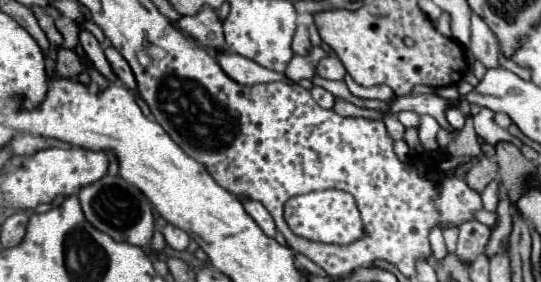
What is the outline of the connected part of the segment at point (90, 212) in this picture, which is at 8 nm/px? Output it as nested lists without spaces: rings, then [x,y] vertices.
[[[104,175],[98,183],[86,185],[80,193],[78,193],[82,211],[86,215],[86,219],[102,233],[110,235],[114,241],[126,241],[130,245],[136,247],[146,247],[152,239],[154,233],[154,215],[152,215],[152,205],[144,195],[130,185],[130,193],[128,193],[128,183],[122,177],[112,177],[112,175]]]

